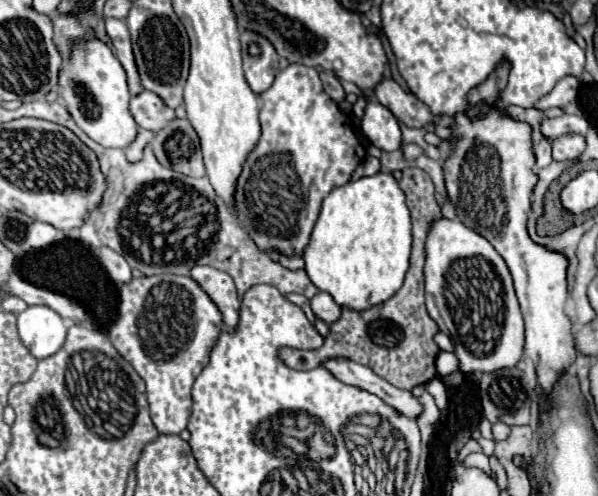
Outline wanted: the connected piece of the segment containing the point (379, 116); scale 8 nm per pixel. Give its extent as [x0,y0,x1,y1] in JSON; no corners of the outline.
[362,101,402,151]

